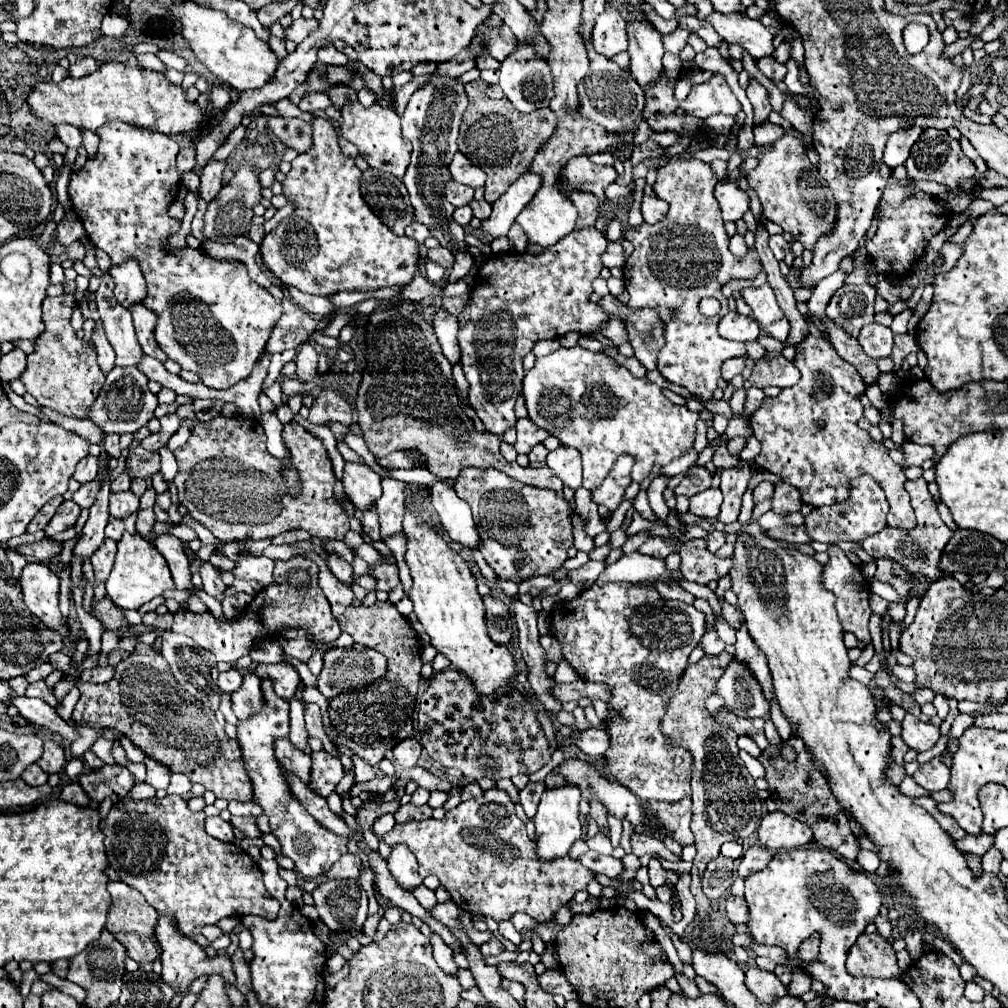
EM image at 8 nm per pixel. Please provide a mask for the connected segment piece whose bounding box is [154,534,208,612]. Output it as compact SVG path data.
M160 534L154 540L154 546L158 548L158 552L166 558L176 590L186 590L190 594L190 610L192 612L206 612L208 608L204 606L204 602L196 596L196 588L192 584L192 572L190 572L190 558L184 550L184 542L178 540L172 534Z

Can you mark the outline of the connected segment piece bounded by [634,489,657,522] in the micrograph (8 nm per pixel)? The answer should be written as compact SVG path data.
M641 489L638 493L635 498L634 508L644 519L650 522L655 522L657 520L656 515L650 508L646 490Z

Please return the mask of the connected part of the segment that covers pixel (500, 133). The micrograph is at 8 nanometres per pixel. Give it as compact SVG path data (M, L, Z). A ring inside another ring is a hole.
M474 80L466 84L468 94L468 108L464 112L462 124L460 124L460 140L458 150L472 160L478 168L482 168L488 174L484 200L494 202L498 196L502 196L508 186L524 174L536 152L548 142L556 132L556 114L550 108L542 108L542 116L538 112L534 114L522 114L518 112L510 100L506 100L502 88L498 84L488 84L484 80Z

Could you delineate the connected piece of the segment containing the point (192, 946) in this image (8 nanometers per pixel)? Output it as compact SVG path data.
M160 916L160 922L156 926L156 938L162 946L162 978L164 982L170 984L170 988L174 988L176 994L180 996L186 996L190 992L190 984L192 980L196 980L198 976L210 976L210 974L220 974L226 978L226 982L230 984L236 984L236 978L234 978L234 972L232 972L232 962L228 956L208 956L194 940L190 940L188 936L184 936L182 932L176 930L174 926L174 920L172 918L166 918L166 916Z

